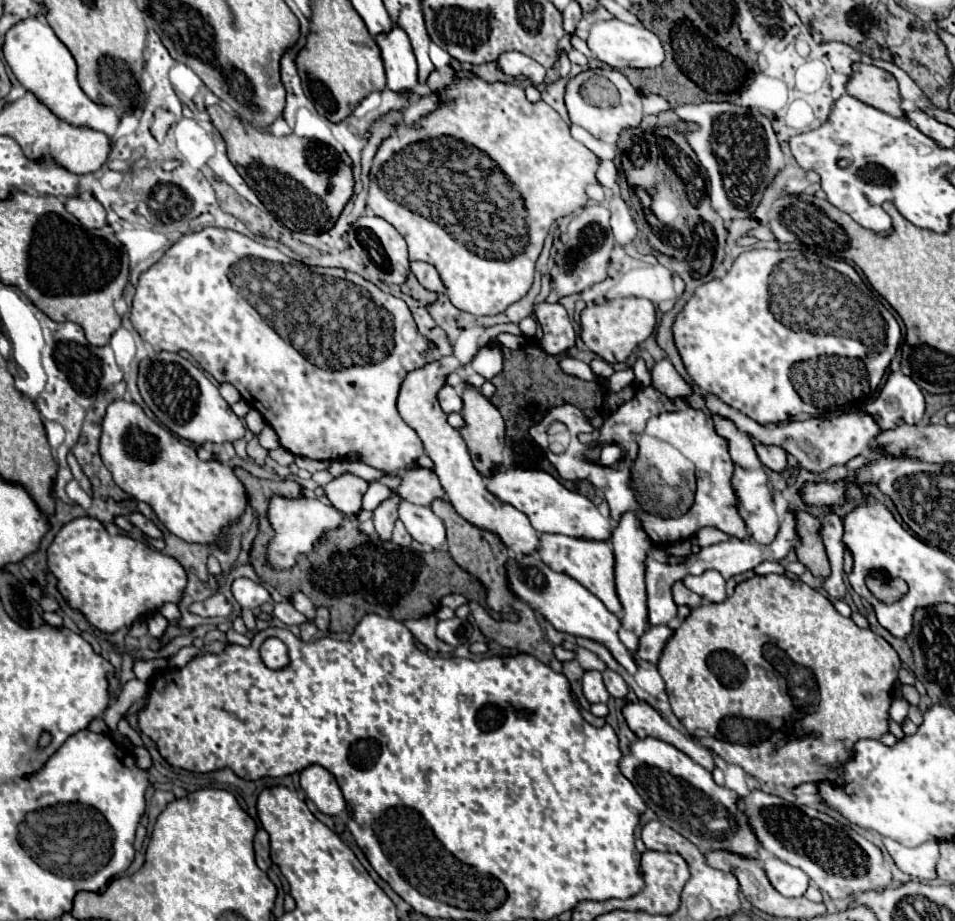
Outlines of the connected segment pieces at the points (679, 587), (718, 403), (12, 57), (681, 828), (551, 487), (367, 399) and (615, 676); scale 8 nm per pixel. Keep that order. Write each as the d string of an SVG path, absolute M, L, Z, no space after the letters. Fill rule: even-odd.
M677 581L673 587L671 587L671 593L673 593L673 599L677 605L687 605L687 607L699 607L703 603L701 597L697 597L697 593L689 591L681 581Z
M703 393L705 405L713 415L731 419L743 433L747 433L749 437L757 439L763 445L779 445L783 447L787 453L791 453L799 465L803 465L809 471L825 471L833 465L845 465L849 459L865 453L871 447L871 439L875 439L879 435L879 427L877 423L863 413L847 413L847 415L839 415L839 417L831 417L831 419L823 419L823 417L813 417L807 421L789 421L789 423L781 423L781 425L759 425L757 421L745 417L741 411L725 405L719 397Z
M37 17L25 19L17 23L9 33L5 35L5 45L3 45L5 61L19 79L19 83L31 91L55 117L61 121L73 125L73 127L89 127L95 131L105 133L111 137L119 125L119 117L115 115L113 107L97 105L93 103L83 89L77 83L77 63L69 49L57 39L53 29L39 21Z
M655 737L637 739L629 745L629 753L621 757L619 769L659 821L681 833L699 851L727 849L743 857L759 857L759 843L751 833L747 817L735 805L737 793L717 785L705 767L697 765L673 745Z
M509 467L505 473L495 471L487 479L487 487L495 493L501 501L513 505L521 513L525 513L539 533L561 533L577 539L591 539L591 541L607 541L611 537L611 521L605 519L599 509L583 495L575 491L567 491L557 479L553 479L545 471L531 471Z
M205 227L205 229L197 231L197 233L183 235L153 267L149 267L139 277L139 285L137 285L137 291L135 291L135 297L133 297L133 307L131 307L131 325L141 335L143 341L151 343L151 347L157 353L159 351L173 351L173 353L177 353L177 351L183 349L191 357L195 357L195 361L201 365L201 369L211 373L219 383L223 383L223 381L231 383L243 395L247 405L251 405L259 413L263 413L263 419L275 429L281 447L285 447L293 455L309 457L309 459L319 459L319 461L339 461L339 457L349 459L351 455L359 455L361 463L385 471L389 477L401 479L401 485L395 487L393 493L399 495L401 499L409 501L409 503L415 503L415 505L431 505L435 499L441 499L445 495L445 491L441 489L439 477L435 475L433 469L425 469L425 467L413 469L413 463L423 453L423 445L421 445L421 439L417 437L417 433L401 419L401 415L397 411L399 387L401 387L403 379L407 377L407 373L415 371L415 369L419 369L419 367L423 367L427 363L433 363L435 355L429 349L427 339L423 335L419 335L417 325L413 321L413 315L411 315L409 307L405 305L405 301L401 301L401 299L397 299L397 297L393 297L389 293L383 293L373 283L363 281L363 277L359 277L357 273L351 273L351 271L345 271L345 269L309 267L309 265L297 263L297 261L285 257L281 251L277 251L273 247L267 247L263 243L257 243L257 241L253 241L253 239L241 235L241 233L235 233L235 231L229 231L229 229L219 229L219 227ZM389 315L391 315L391 327L393 327L391 343L389 343ZM341 321L349 321L349 327L355 329L355 331L351 331L345 337ZM293 323L313 323L313 325L311 325L311 331L305 333L303 329L293 329ZM321 327L327 327L329 333L337 337L337 339L331 341L331 347L327 351L321 351L321 333L323 333ZM365 337L367 337L367 349L369 349L371 355L367 353L367 357L361 357Z
M605 669L603 671L603 681L605 681L605 687L611 693L611 697L617 697L617 699L625 699L627 697L629 687L627 687L627 683L623 681L623 677L619 673Z

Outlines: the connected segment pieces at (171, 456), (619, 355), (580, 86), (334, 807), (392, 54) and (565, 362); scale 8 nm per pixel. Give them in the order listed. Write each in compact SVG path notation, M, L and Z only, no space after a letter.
M115 399L107 407L99 455L111 471L113 481L137 501L149 503L159 521L185 541L215 543L227 521L241 517L247 505L245 487L229 465L201 461L195 445L183 443L169 429L149 419L133 401Z
M611 299L603 305L591 305L581 313L581 339L595 355L607 363L623 363L655 331L655 323L655 307L649 299Z
M595 69L583 71L569 81L565 93L565 105L573 125L587 129L593 137L605 143L617 143L619 133L637 127L643 117L641 93L627 81L627 77L615 69Z
M309 765L301 771L301 789L325 815L339 815L345 809L345 799L335 777L321 765Z
M395 25L391 33L377 35L375 41L381 47L381 57L387 71L387 89L411 95L415 85L419 83L419 77L417 77L417 61L403 29Z
M563 355L561 361L559 361L559 365L561 365L561 369L563 369L567 375L573 375L573 377L579 377L579 379L585 379L585 381L595 379L595 373L591 371L591 367L589 367L587 363L577 361L577 359L569 357L569 355Z

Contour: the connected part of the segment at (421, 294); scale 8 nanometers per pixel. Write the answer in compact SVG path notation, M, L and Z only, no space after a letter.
M413 273L407 277L407 281L401 285L401 291L405 293L405 295L411 295L413 299L417 299L417 301L421 301L421 303L427 303L427 305L431 305L433 301L437 301L437 293L431 293L431 291L427 291L425 287L421 287L419 285L419 281L417 281L417 277L413 277Z

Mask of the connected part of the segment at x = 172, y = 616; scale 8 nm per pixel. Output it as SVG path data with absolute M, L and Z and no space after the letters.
M165 603L163 607L159 607L157 609L169 623L173 623L173 625L177 625L179 623L179 609L177 609L177 605L175 603Z

